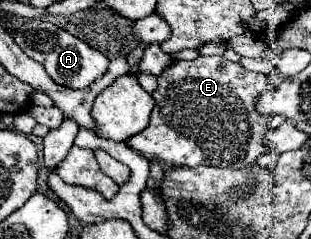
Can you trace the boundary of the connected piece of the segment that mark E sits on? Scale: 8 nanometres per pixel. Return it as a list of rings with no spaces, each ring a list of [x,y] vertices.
[[[199,55],[193,61],[175,61],[171,67],[167,67],[157,77],[157,89],[153,91],[155,109],[151,115],[151,123],[147,125],[147,129],[125,141],[129,149],[151,159],[153,169],[147,181],[147,189],[161,191],[161,181],[169,167],[197,167],[197,165],[215,165],[231,169],[251,167],[263,153],[271,149],[267,147],[267,135],[285,121],[283,115],[259,115],[259,111],[255,111],[257,95],[261,95],[263,91],[271,91],[267,75],[247,71],[239,63],[231,63],[221,55],[213,57]]]

